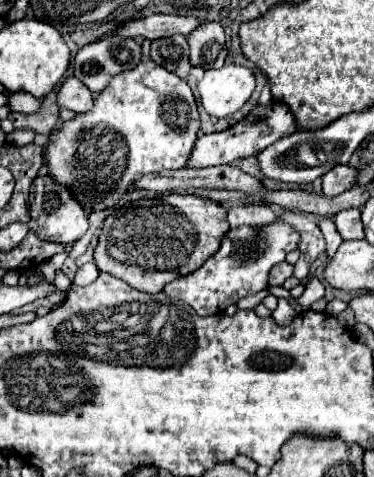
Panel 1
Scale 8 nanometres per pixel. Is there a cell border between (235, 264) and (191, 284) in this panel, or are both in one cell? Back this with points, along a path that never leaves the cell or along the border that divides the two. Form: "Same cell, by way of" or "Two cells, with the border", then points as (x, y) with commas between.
Same cell, by way of (220, 275), (192, 285)

